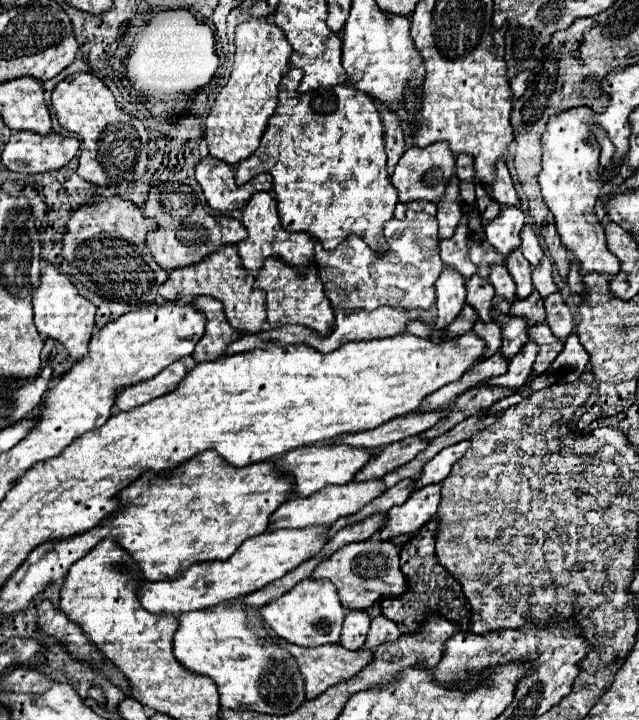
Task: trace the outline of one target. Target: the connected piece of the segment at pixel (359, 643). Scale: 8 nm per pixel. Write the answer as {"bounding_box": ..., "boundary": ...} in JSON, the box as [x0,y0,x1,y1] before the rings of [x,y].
{"bounding_box":[340,610,370,650],"boundary":[[[352,610],[344,618],[344,628],[340,636],[340,644],[348,650],[360,650],[366,642],[366,634],[370,628],[370,616],[366,610]]]}

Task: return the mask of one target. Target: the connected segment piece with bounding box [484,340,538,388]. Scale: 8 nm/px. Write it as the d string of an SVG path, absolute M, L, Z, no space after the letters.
M528 342L522 346L522 350L508 362L508 372L502 376L494 376L488 382L484 382L484 386L502 386L502 388L520 388L530 380L530 372L532 372L532 364L536 360L538 354L538 346L536 342Z

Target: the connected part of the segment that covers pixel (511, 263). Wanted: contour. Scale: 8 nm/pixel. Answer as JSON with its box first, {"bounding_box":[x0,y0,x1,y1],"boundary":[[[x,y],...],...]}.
{"bounding_box":[506,250,532,298],"boundary":[[[514,250],[508,260],[506,260],[506,268],[510,270],[510,276],[516,282],[516,298],[528,298],[528,294],[532,294],[532,266],[530,262],[522,256],[520,250]]]}

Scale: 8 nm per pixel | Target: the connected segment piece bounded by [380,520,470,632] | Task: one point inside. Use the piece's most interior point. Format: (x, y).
(430, 586)

